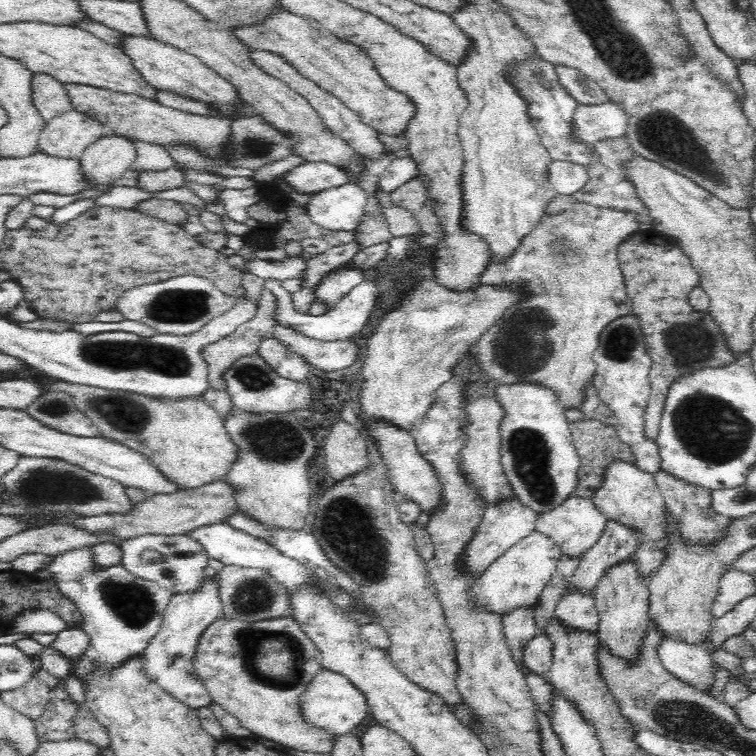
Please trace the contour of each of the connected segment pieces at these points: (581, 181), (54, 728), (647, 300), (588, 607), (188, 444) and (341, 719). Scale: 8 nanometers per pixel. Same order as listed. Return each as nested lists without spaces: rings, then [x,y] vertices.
[[[556,160],[548,166],[549,183],[557,194],[573,195],[589,181],[588,169],[578,163]]]
[[[64,679],[51,688],[49,702],[41,718],[35,721],[36,733],[41,742],[60,742],[77,739],[75,717],[80,707],[68,695]]]
[[[634,236],[620,244],[618,260],[633,306],[631,312],[640,319],[647,354],[653,361],[648,374],[651,394],[644,410],[644,431],[648,439],[655,440],[660,430],[666,394],[674,380],[702,368],[733,364],[737,357],[729,350],[726,335],[721,334],[709,311],[696,311],[690,305],[689,295],[700,285],[700,275],[694,270],[690,257],[684,255],[677,244]]]
[[[580,589],[566,591],[555,608],[555,617],[566,627],[582,629],[592,634],[596,634],[599,625],[594,597]]]
[[[64,381],[40,388],[41,394],[50,390],[70,394],[75,407],[93,420],[102,436],[144,453],[160,472],[180,488],[198,488],[222,480],[235,463],[237,446],[230,440],[224,418],[202,395],[177,399],[154,398]]]
[[[326,669],[317,672],[308,683],[304,696],[300,696],[300,709],[306,725],[326,731],[334,739],[352,733],[352,730],[356,730],[370,713],[366,697],[354,687],[347,676]]]

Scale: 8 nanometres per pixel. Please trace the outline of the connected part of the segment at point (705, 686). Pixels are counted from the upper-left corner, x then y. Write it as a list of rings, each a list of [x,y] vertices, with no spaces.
[[[665,636],[658,645],[658,656],[664,668],[676,678],[708,694],[714,684],[714,660],[700,644]]]

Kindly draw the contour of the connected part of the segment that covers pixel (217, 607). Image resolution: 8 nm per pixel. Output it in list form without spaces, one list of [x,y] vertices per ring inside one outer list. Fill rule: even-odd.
[[[218,574],[215,577],[205,576],[199,589],[182,591],[171,596],[163,614],[160,630],[152,637],[143,653],[144,671],[148,678],[193,710],[210,707],[213,702],[210,693],[196,674],[193,658],[200,635],[222,615],[222,599],[218,591],[217,576]]]

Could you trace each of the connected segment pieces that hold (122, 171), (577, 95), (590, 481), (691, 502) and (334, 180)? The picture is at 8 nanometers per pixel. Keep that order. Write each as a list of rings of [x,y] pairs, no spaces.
[[[109,133],[86,148],[80,170],[90,189],[100,188],[127,176],[136,156],[132,139]]]
[[[563,64],[556,65],[556,73],[560,84],[574,97],[580,105],[595,105],[610,101],[604,89],[595,80],[584,76],[577,68],[570,68]]]
[[[582,419],[576,422],[569,422],[569,429],[572,433],[572,442],[578,456],[581,458],[581,465],[578,469],[578,484],[574,495],[583,498],[592,498],[594,492],[600,488],[606,465],[609,462],[624,459],[635,465],[635,456],[631,448],[624,444],[617,435],[615,427],[606,425],[596,419]]]
[[[664,469],[657,470],[654,474],[656,484],[659,486],[665,501],[665,507],[678,522],[676,532],[680,533],[680,539],[690,545],[702,541],[713,541],[727,533],[726,527],[732,518],[718,514],[711,505],[711,492],[682,479],[676,478],[672,473]]]
[[[305,161],[282,177],[300,193],[319,193],[346,184],[350,175],[336,164]]]

